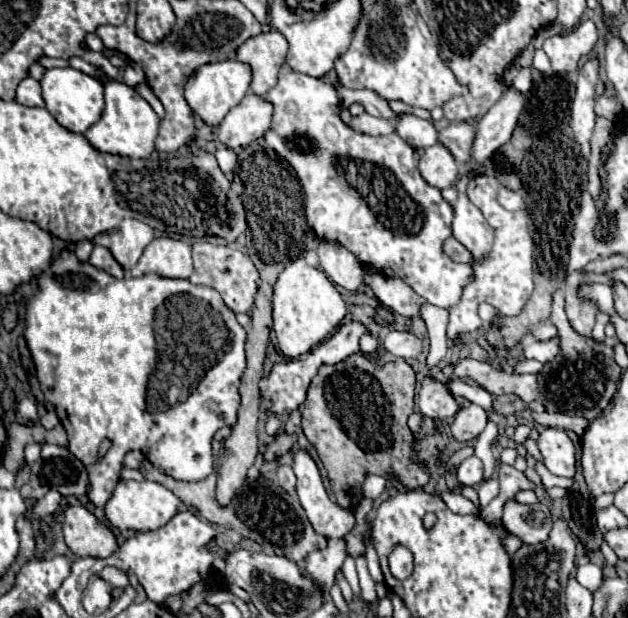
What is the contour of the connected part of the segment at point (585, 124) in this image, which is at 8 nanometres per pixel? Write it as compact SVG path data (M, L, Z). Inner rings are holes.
M589 59L581 71L579 71L579 83L577 83L577 93L571 105L571 129L573 129L573 139L581 147L581 153L585 161L591 157L591 135L595 129L595 85L599 81L597 75L597 59Z

